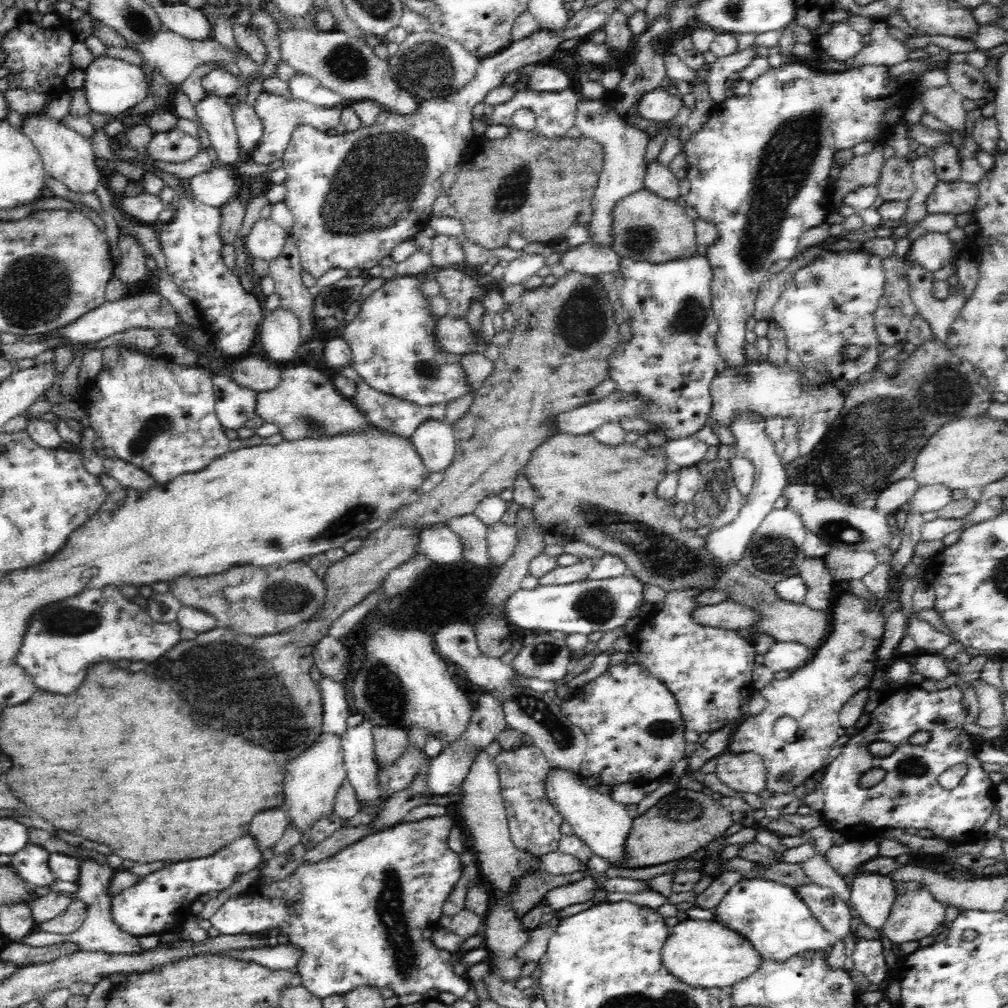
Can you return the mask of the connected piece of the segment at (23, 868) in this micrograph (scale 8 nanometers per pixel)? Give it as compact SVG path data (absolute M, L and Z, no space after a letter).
M28 844L12 855L11 864L19 875L34 888L50 886L56 878L51 872L48 856L50 851L43 846Z

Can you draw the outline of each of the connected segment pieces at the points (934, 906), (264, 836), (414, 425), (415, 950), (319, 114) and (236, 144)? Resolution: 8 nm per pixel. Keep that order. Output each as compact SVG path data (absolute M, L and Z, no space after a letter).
M926 888L904 891L895 896L882 930L892 943L919 941L943 924L946 907Z
M268 808L254 816L250 824L250 834L258 839L260 849L272 848L289 824L289 818L283 808Z
M358 379L356 382L356 394L350 400L360 409L368 418L372 426L382 429L388 433L394 433L400 437L410 439L414 431L426 421L434 420L444 422L446 420L446 404L432 404L432 406L418 406L406 400L392 397L392 395L380 393L364 379Z
M442 815L432 818L425 818L421 821L398 823L388 829L372 832L358 842L350 846L343 847L342 850L335 851L334 854L318 859L317 861L304 862L292 875L284 880L276 880L268 886L270 896L262 894L248 894L244 898L232 898L222 904L222 908L217 910L209 918L212 926L220 934L237 935L237 934L262 934L264 930L274 930L280 928L284 934L288 935L288 944L298 946L300 949L300 962L294 966L295 972L300 984L306 987L314 996L326 998L332 994L346 994L358 986L378 986L390 988L395 996L400 997L404 994L426 994L432 988L437 988L440 992L452 992L458 999L471 998L469 995L472 988L471 981L466 975L456 975L454 964L452 963L452 953L442 948L436 947L432 941L432 932L439 927L439 920L442 916L442 906L446 898L452 892L452 886L456 886L460 874L462 874L462 864L460 856L448 848L448 837L452 832L452 826L455 824L455 818L448 815Z
M262 91L260 96L256 98L254 109L264 124L264 134L261 142L258 142L258 148L252 152L252 160L258 165L268 166L272 162L282 159L283 154L288 149L290 140L292 140L292 134L296 132L298 126L312 126L324 133L327 130L334 129L338 124L341 124L341 114L347 105L348 103L342 102L336 104L334 108L322 108L294 97L286 99Z
M206 93L195 108L196 116L202 127L208 131L212 147L218 154L218 162L230 166L240 165L242 150L228 103L217 94Z

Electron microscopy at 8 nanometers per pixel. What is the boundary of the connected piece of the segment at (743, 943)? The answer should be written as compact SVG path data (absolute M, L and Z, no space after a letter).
M685 919L670 927L659 960L671 976L696 988L731 988L759 966L759 952L741 934L716 920Z

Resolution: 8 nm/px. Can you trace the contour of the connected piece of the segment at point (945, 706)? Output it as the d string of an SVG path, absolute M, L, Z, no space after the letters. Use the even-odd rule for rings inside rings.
M958 685L936 691L926 691L921 686L907 686L886 692L879 705L871 712L867 726L851 736L823 774L821 787L825 794L824 807L820 814L824 823L834 830L845 833L854 825L860 824L876 830L890 828L930 828L936 837L945 838L955 844L972 844L982 838L982 826L995 809L993 788L995 786L982 768L982 763L975 761L978 745L973 736L963 725L971 721L964 703L962 689ZM875 742L890 742L894 751L886 756L874 756L869 748ZM967 763L967 773L959 785L950 790L938 783L938 776L955 764ZM870 768L886 770L885 777L875 786L863 789L858 786L861 776Z

